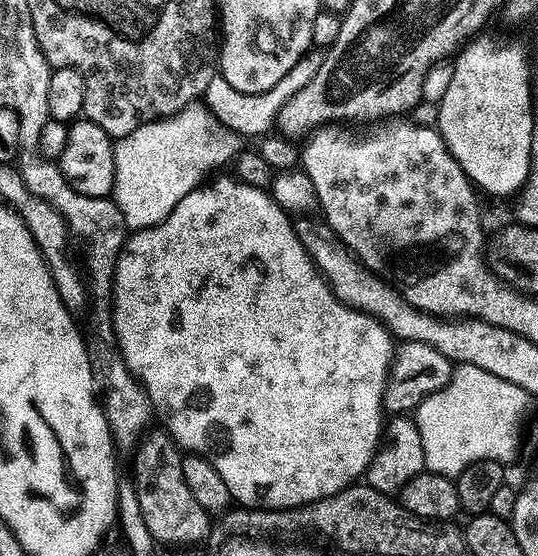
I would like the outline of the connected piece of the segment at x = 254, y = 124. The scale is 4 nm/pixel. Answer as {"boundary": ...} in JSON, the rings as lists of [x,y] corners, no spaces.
{"boundary":[[[318,48],[307,50],[306,55],[298,60],[292,70],[276,82],[272,88],[255,94],[240,92],[239,89],[232,88],[232,85],[228,84],[228,80],[215,76],[212,84],[208,84],[206,89],[204,105],[209,108],[219,123],[225,129],[231,130],[233,134],[243,135],[247,139],[254,137],[257,139],[259,136],[269,135],[275,129],[280,110],[316,76],[316,72],[320,72],[323,55],[323,51]]]}

